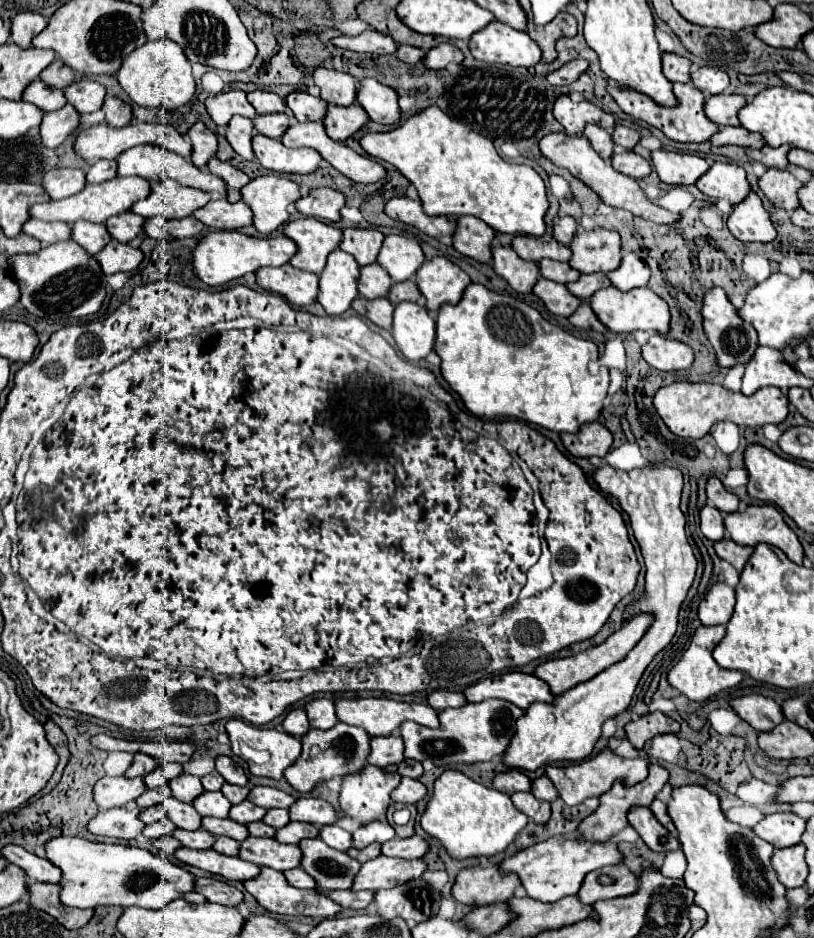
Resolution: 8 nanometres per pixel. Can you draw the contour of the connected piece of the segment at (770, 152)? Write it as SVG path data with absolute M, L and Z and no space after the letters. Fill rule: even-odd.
M780 145L780 147L762 147L762 149L746 149L746 153L754 159L764 163L766 167L774 167L774 169L786 169L788 165L788 155L790 145Z

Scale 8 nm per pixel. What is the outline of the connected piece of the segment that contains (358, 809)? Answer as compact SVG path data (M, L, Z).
M364 765L360 773L344 777L340 791L340 807L348 817L360 819L364 825L376 821L390 805L390 793L398 787L400 775L384 773L380 767Z

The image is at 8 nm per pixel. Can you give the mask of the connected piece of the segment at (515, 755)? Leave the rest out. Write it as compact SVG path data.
M650 463L648 467L624 473L610 465L600 465L592 477L598 487L604 493L614 495L620 501L620 507L628 513L630 525L646 561L646 591L640 599L626 605L624 621L630 621L632 615L640 613L650 613L654 619L644 637L622 661L610 665L590 681L584 681L554 697L552 703L532 703L526 709L526 713L516 721L516 735L504 753L504 763L514 769L536 771L540 765L556 761L582 761L590 757L594 743L602 735L602 723L608 717L622 713L630 705L644 669L650 665L656 653L660 653L672 641L680 603L686 599L686 593L694 581L696 557L686 537L686 519L680 511L682 471L676 467Z

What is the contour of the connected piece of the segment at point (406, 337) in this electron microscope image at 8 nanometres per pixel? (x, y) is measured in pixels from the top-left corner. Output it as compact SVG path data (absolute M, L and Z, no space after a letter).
M398 303L392 313L392 337L408 361L420 361L434 349L434 319L418 303Z

